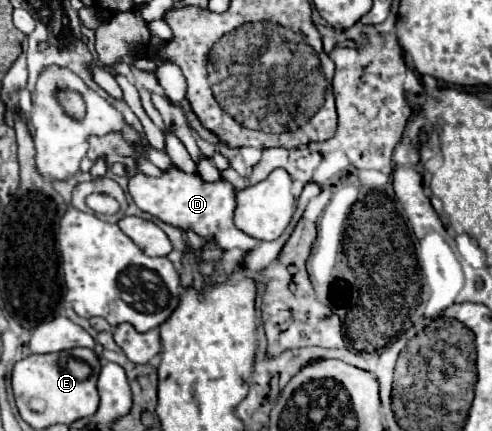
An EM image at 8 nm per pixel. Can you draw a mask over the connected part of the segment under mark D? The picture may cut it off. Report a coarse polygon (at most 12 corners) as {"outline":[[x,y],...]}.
{"outline":[[174,168],[134,174],[140,210],[216,244],[248,250],[234,186]]}

